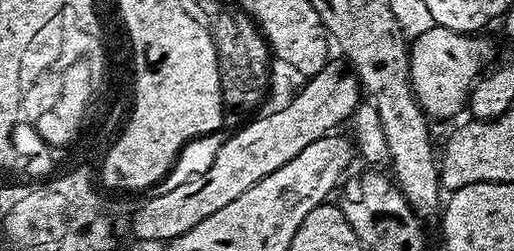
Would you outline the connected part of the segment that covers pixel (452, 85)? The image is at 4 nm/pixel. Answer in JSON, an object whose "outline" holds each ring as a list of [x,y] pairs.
{"outline":[[[435,24],[429,25],[429,30],[424,30],[416,39],[411,39],[410,42],[410,53],[408,56],[408,79],[412,82],[412,91],[416,94],[416,103],[420,106],[421,110],[424,111],[425,115],[429,119],[435,120],[435,118],[452,118],[460,109],[467,107],[470,102],[470,91],[473,86],[476,85],[478,79],[485,73],[486,67],[484,67],[484,58],[488,58],[492,54],[492,46],[487,42],[486,39],[480,38],[484,36],[477,36],[475,33],[470,34],[459,34],[454,32],[450,28],[442,28]]]}

